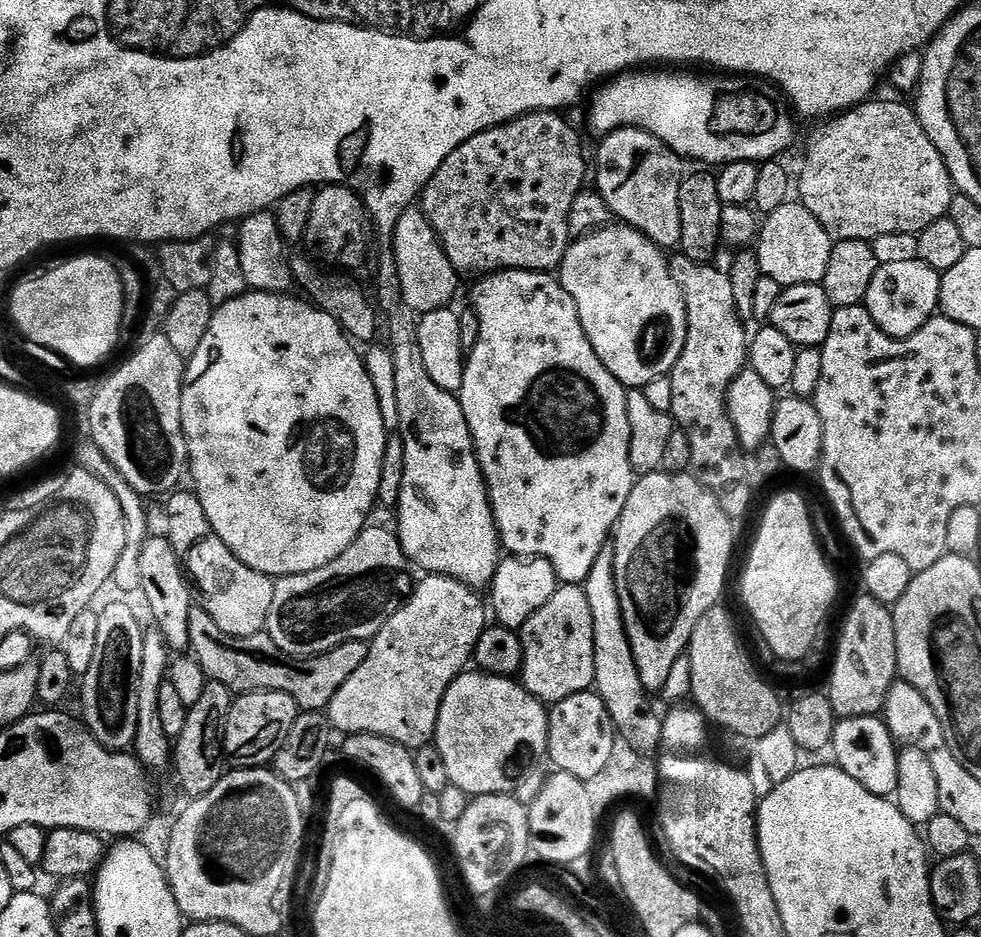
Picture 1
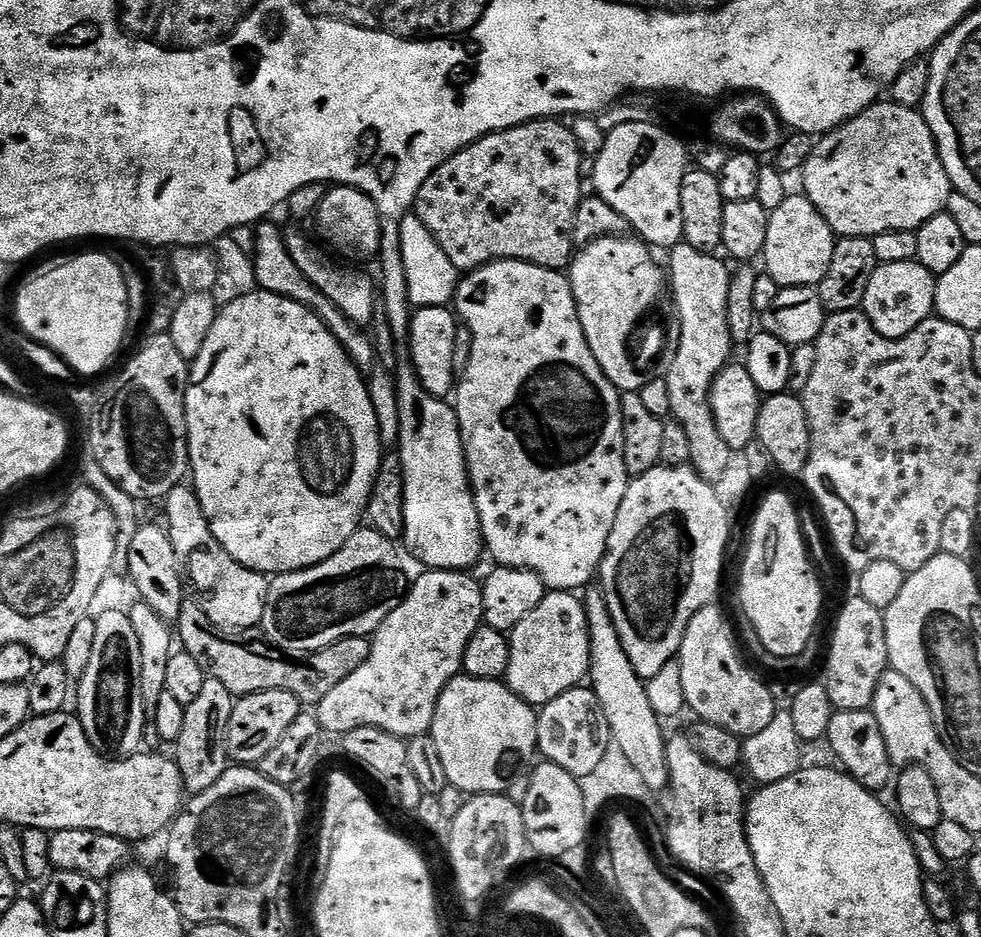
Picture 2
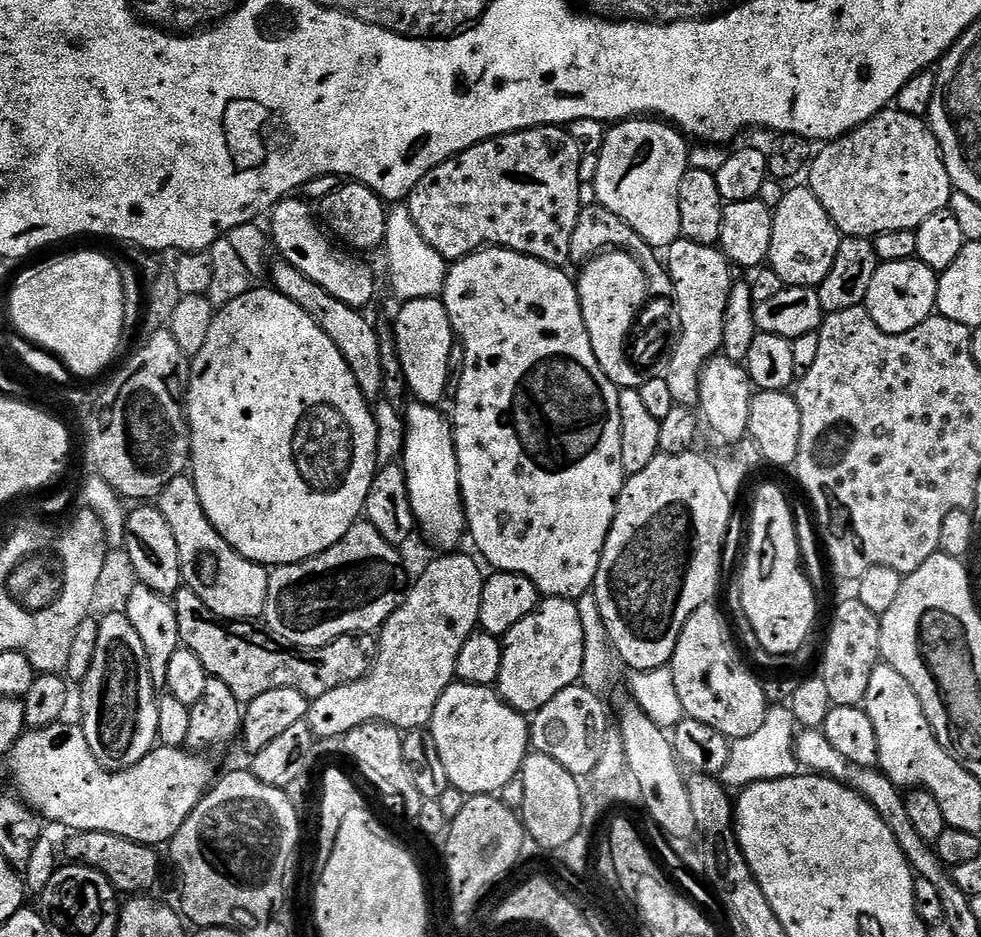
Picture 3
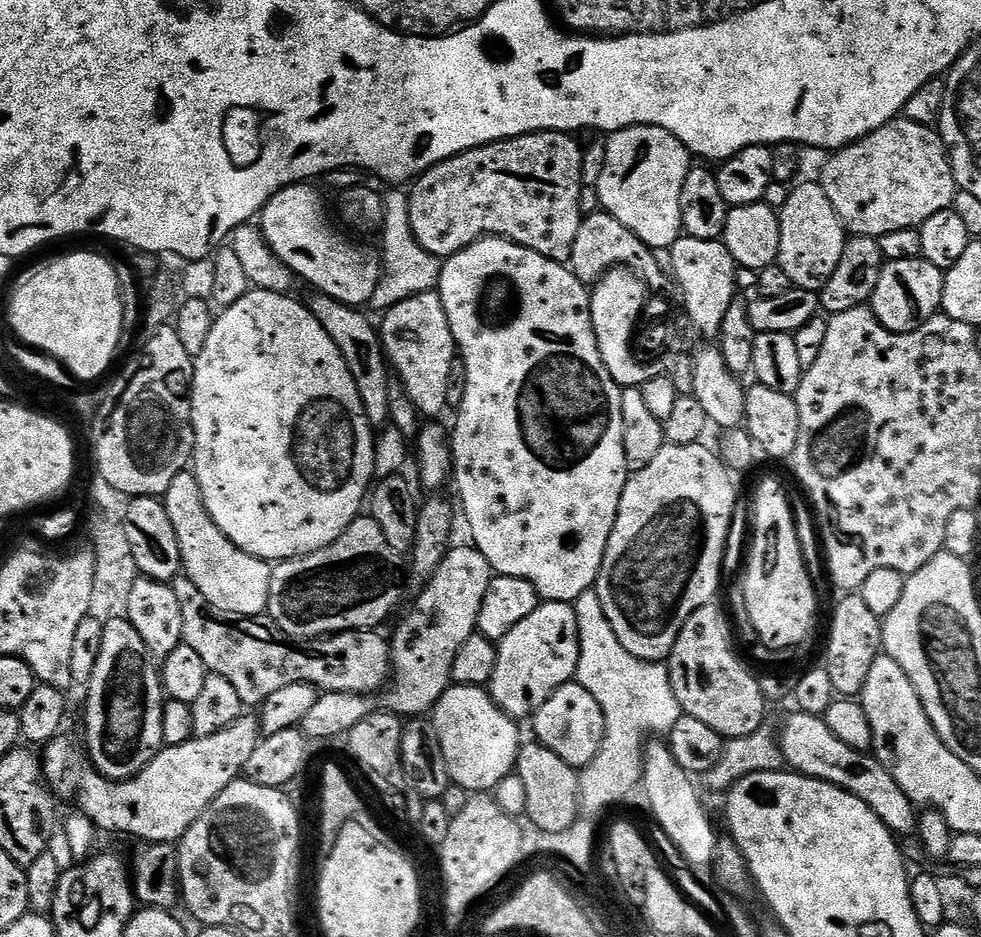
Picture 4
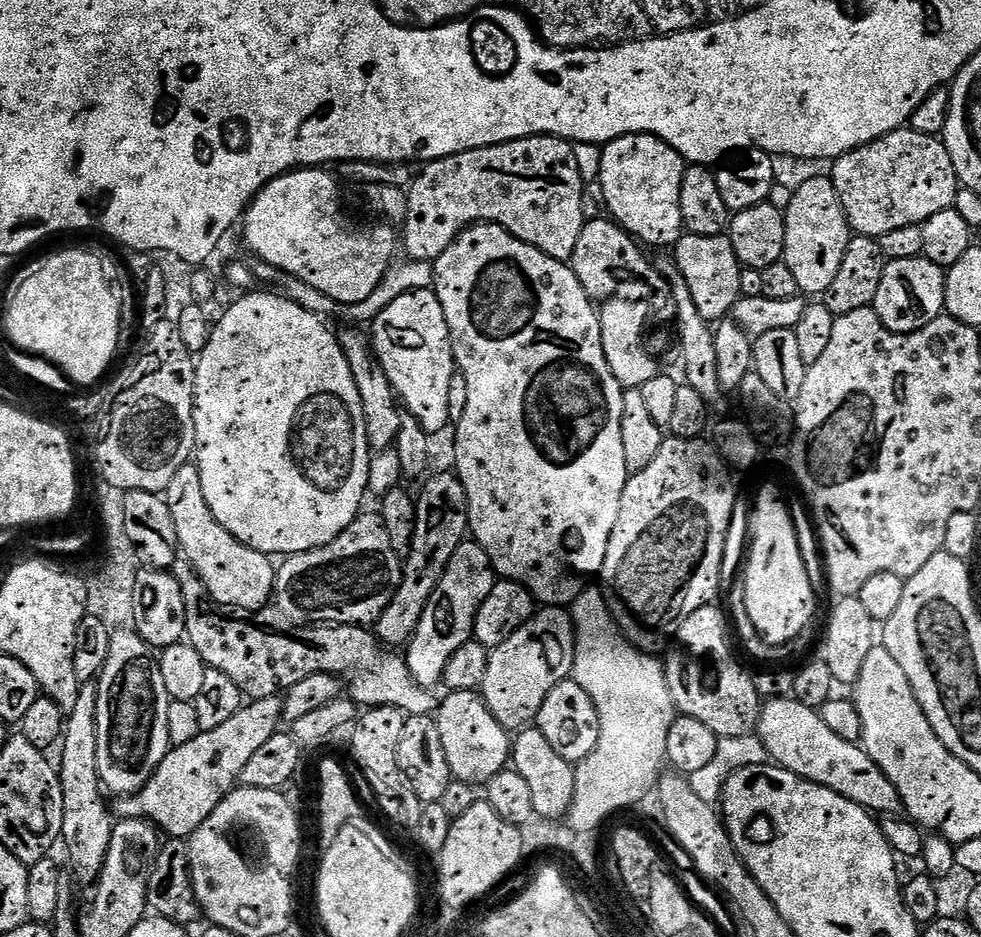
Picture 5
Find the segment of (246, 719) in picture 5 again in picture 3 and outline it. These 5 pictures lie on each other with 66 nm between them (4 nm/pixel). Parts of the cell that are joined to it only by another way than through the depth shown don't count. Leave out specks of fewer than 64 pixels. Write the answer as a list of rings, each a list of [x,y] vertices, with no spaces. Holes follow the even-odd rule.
[[[61,722],[51,724],[45,728],[34,728],[25,731],[24,735],[18,738],[16,745],[9,750],[6,763],[8,763],[9,770],[12,771],[13,782],[20,787],[20,789],[18,789],[20,799],[23,800],[29,808],[34,809],[45,821],[53,820],[54,823],[61,824],[64,828],[70,828],[69,830],[73,833],[101,831],[107,834],[121,835],[122,838],[132,839],[136,843],[151,846],[161,846],[160,844],[167,845],[178,834],[178,830],[182,830],[186,818],[190,818],[190,814],[198,806],[198,802],[208,793],[208,789],[212,787],[214,781],[217,779],[218,772],[212,769],[211,762],[204,757],[207,755],[193,754],[184,748],[166,748],[163,746],[153,748],[150,754],[146,754],[146,758],[142,758],[142,762],[138,762],[126,770],[111,772],[108,768],[101,766],[98,762],[98,758],[94,758],[94,754],[90,750],[90,742],[86,742],[86,734],[84,733],[83,727],[81,727],[79,723],[68,723],[69,722]]]

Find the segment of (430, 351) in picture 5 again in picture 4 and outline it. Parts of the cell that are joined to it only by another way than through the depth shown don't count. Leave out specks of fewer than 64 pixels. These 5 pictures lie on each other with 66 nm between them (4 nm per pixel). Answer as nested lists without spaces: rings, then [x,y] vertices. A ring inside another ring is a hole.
[[[439,291],[423,292],[391,305],[379,325],[385,357],[403,382],[419,415],[436,418],[448,404],[448,387],[452,384],[452,363],[457,363],[456,339],[450,328]]]

